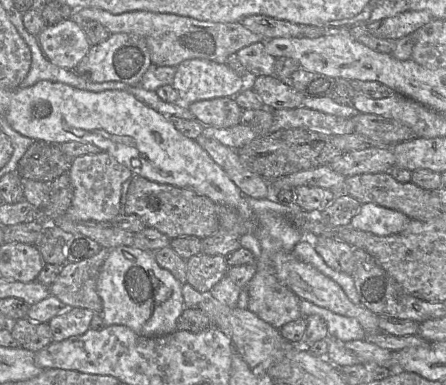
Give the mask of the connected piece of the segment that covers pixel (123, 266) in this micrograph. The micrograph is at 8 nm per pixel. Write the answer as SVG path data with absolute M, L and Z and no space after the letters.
M132 246L110 249L99 272L96 291L102 301L105 326L124 325L138 335L162 336L177 330L177 319L184 310L182 285L161 268L153 253Z

